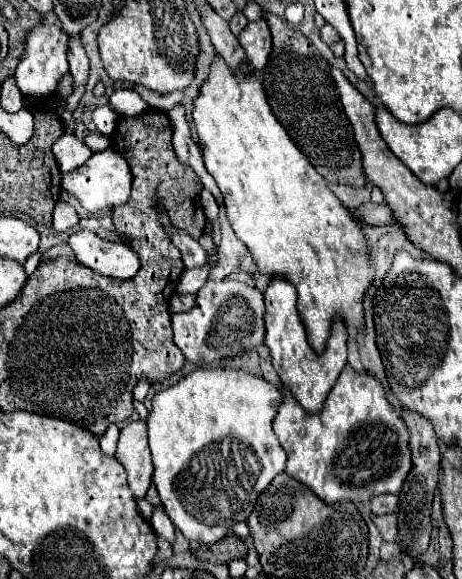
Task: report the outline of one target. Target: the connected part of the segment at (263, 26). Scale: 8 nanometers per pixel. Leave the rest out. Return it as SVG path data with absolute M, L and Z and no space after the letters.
M264 20L258 22L250 22L242 34L238 36L242 48L248 54L250 64L254 66L254 70L262 70L268 62L268 54L272 48L272 36L268 30L268 24Z

